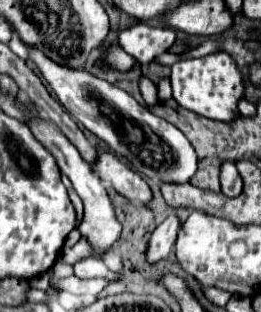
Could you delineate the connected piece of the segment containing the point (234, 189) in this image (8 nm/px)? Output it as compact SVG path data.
M224 162L222 164L220 184L222 184L222 192L227 197L234 198L241 194L241 176L238 170L236 170L234 162Z

